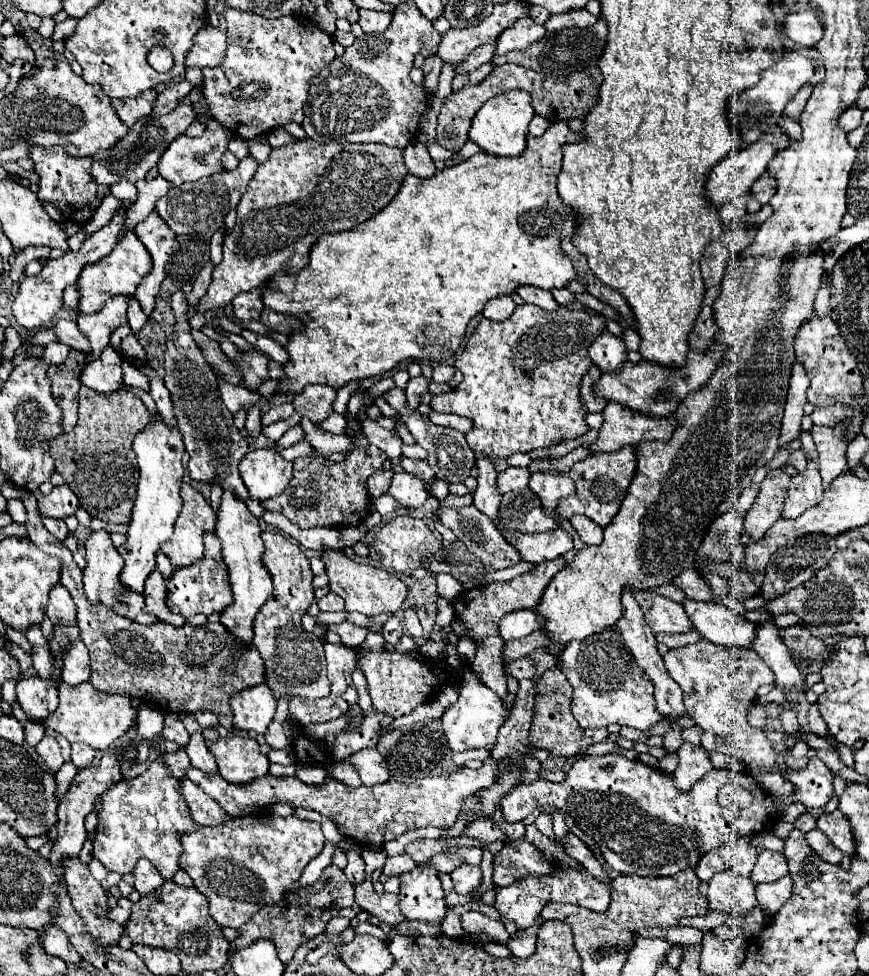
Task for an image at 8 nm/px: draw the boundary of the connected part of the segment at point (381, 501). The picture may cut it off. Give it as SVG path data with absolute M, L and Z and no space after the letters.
M387 494L381 495L377 499L375 499L373 501L373 504L377 511L381 514L381 516L400 509L404 510L405 512L408 510L412 510L401 506L394 498L391 498L391 496Z

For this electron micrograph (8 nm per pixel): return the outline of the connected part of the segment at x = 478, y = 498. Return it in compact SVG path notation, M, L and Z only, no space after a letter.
M475 456L475 466L479 470L479 476L477 476L477 488L473 492L473 496L475 496L473 504L493 520L499 514L497 506L501 500L501 496L495 488L495 480L497 480L495 464L489 458L477 458Z

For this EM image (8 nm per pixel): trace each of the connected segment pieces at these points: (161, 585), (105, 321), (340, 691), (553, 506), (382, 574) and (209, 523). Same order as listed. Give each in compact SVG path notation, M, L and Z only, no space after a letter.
M153 570L149 574L143 594L145 594L145 612L159 616L161 622L167 622L173 626L185 624L185 618L181 618L179 614L173 614L173 610L169 610L169 606L165 602L167 590L165 590L165 580L159 570Z
M117 296L117 298L109 300L97 314L91 314L91 316L81 314L77 318L77 326L79 326L81 334L85 334L85 338L91 344L91 350L83 352L83 358L85 358L83 364L89 364L91 360L95 360L105 350L105 346L109 346L111 332L121 322L127 320L125 312L127 312L127 298Z
M325 644L325 658L327 658L327 678L331 682L331 694L327 698L321 700L309 700L309 698L291 698L289 702L289 714L291 718L295 718L301 726L309 726L315 722L327 722L327 720L335 720L339 716L343 716L351 706L357 702L357 690L353 686L351 674L357 666L357 654L351 648L343 648L343 646L335 646L335 644Z
M533 472L529 480L529 488L533 494L539 496L543 510L555 520L557 526L563 524L563 518L557 514L557 506L561 498L567 498L575 494L575 484L569 478L569 474L543 474L543 472Z
M321 550L321 560L325 562L325 572L329 576L329 588L337 592L345 600L347 612L361 612L365 616L377 616L381 612L397 612L405 598L407 598L407 586L387 570L381 570L371 564L359 564L351 560L343 550Z
M189 484L181 486L181 498L183 498L183 508L175 520L175 532L169 542L161 546L161 552L171 560L173 568L185 568L191 566L195 560L203 558L203 538L205 534L211 534L215 530L215 512L211 510L209 502Z

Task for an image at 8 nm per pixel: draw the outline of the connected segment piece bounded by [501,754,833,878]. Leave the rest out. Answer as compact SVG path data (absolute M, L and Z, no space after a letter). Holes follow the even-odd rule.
M605 754L605 756L587 756L581 758L573 764L573 768L569 770L567 778L563 782L549 782L549 780L535 780L533 784L521 784L515 790L511 790L509 794L505 794L505 798L501 798L501 810L507 822L521 822L525 820L535 808L541 806L557 806L571 832L575 832L579 836L579 828L591 836L595 840L595 844L599 846L605 862L621 872L621 874L637 874L637 876L673 876L685 868L695 868L701 854L721 846L721 842L729 842L733 838L737 838L739 834L751 834L751 832L759 832L763 826L769 826L773 822L777 822L783 806L787 802L803 802L807 808L821 808L829 802L829 798L833 796L833 774L831 770L819 760L813 758L809 760L807 768L795 772L789 770L789 782L797 786L797 794L791 796L789 800L775 800L771 798L763 788L753 788L753 804L745 810L739 810L739 816L729 816L723 814L723 806L717 802L717 792L721 786L725 786L727 782L741 782L743 774L733 772L733 770L711 770L709 774L705 774L701 780L697 780L693 784L691 792L683 792L677 790L673 786L673 776L665 774L661 768L651 768L647 764L643 764L641 760L627 760L623 756L617 754ZM607 764L613 766L611 772L603 770Z

